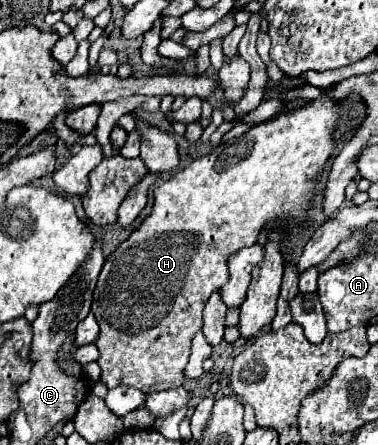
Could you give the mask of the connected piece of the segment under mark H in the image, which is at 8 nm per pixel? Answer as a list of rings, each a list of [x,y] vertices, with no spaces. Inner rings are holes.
[[[322,95],[306,107],[284,111],[272,121],[258,123],[234,141],[220,143],[210,155],[200,157],[154,189],[154,205],[150,215],[106,257],[94,289],[92,315],[100,325],[100,335],[94,345],[100,351],[100,381],[108,389],[132,385],[150,395],[156,391],[182,387],[186,381],[182,371],[190,357],[192,335],[202,329],[202,305],[210,293],[224,285],[228,277],[226,261],[230,253],[254,245],[266,225],[300,219],[308,213],[316,179],[334,149],[332,133],[340,113],[340,105],[332,97]],[[188,237],[192,241],[190,257]]]

